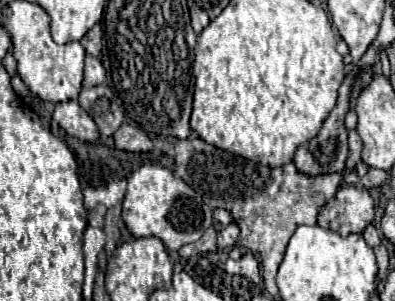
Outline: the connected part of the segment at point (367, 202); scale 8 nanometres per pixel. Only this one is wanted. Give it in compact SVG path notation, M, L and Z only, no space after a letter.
M344 184L336 196L320 210L318 224L340 236L362 234L374 220L374 200L366 188Z

